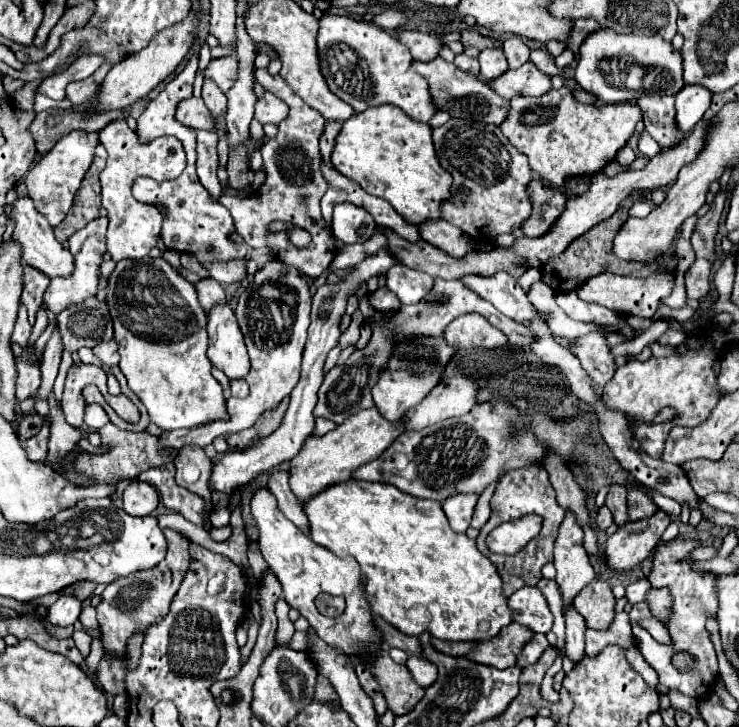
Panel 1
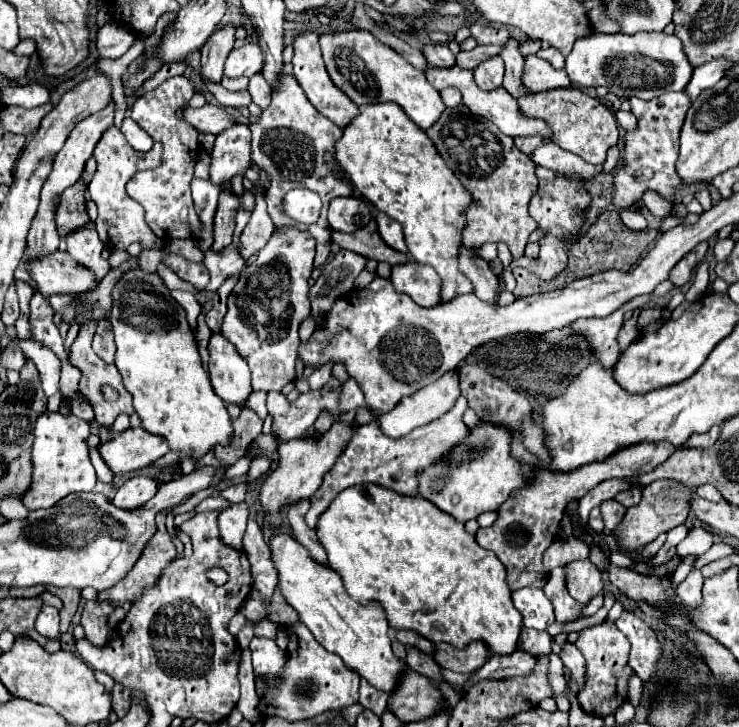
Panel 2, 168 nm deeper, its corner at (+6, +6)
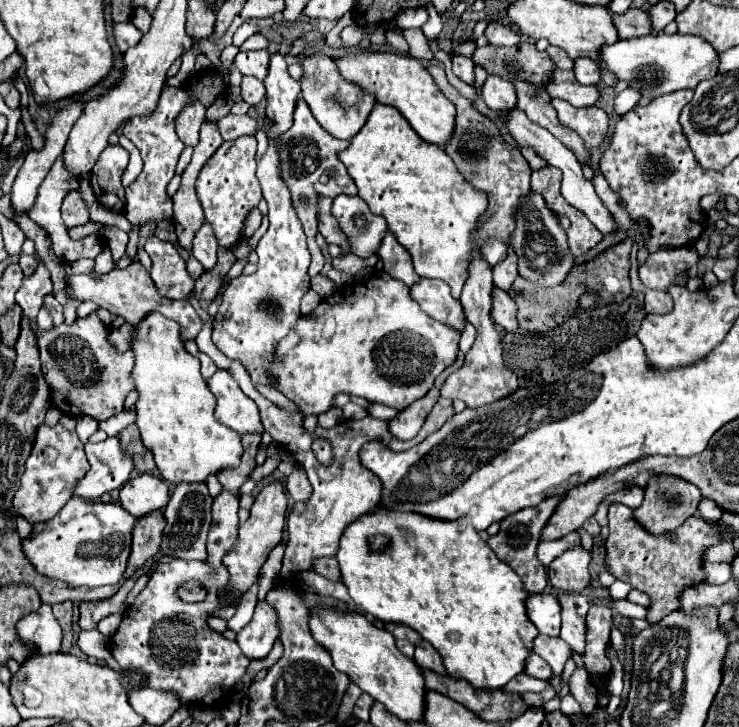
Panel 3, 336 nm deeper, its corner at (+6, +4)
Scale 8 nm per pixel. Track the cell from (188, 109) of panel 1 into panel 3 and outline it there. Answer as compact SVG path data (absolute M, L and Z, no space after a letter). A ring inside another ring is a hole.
M226 114L224 118L220 118L216 122L216 126L218 126L218 132L222 134L224 140L236 140L246 134L256 134L256 130L258 130L256 120L250 118L248 114L244 114L244 116Z

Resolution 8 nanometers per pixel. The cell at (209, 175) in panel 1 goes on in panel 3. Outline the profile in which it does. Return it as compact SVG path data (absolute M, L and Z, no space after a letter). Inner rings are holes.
M208 222L202 224L202 228L194 236L192 244L192 256L206 268L210 270L216 264L216 252L218 252L218 240L214 236L214 230Z

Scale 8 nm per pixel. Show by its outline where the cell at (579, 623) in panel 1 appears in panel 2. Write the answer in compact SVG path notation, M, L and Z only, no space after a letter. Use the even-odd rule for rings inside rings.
M566 642L564 648L562 648L560 658L562 658L564 666L570 672L570 690L572 690L572 694L578 694L584 688L584 680L586 680L586 662L584 662L584 656L580 654L580 650L574 644Z

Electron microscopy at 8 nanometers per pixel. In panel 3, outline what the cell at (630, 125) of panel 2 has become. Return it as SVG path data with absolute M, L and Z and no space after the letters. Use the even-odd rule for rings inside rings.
M626 88L624 92L620 92L620 94L616 96L616 100L614 100L614 110L616 110L616 114L618 114L618 116L624 116L624 112L632 110L632 108L638 104L640 98L642 98L642 96L636 94L636 92L632 92L630 88Z

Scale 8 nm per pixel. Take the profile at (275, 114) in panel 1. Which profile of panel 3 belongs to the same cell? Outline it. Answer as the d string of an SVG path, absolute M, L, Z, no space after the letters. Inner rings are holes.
M246 76L242 80L242 98L244 102L248 102L250 106L258 106L266 96L266 88L264 88L264 82L252 78L252 76Z

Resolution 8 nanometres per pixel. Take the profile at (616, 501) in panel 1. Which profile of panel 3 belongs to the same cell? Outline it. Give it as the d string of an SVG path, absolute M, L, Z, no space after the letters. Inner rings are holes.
M612 504L608 520L610 534L606 538L606 566L618 580L632 584L636 590L646 592L652 598L648 620L654 624L676 610L676 596L680 596L684 588L704 580L702 552L722 540L720 530L698 516L690 516L680 528L674 532L664 532L664 536L644 532L640 524L636 524L632 508L624 504Z

